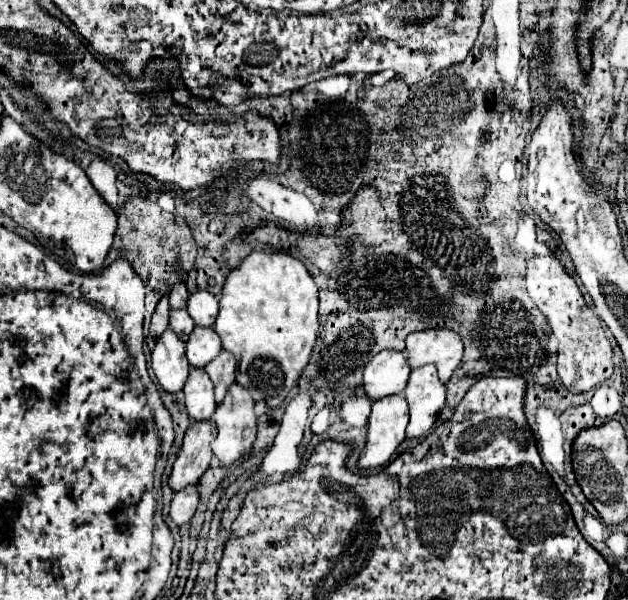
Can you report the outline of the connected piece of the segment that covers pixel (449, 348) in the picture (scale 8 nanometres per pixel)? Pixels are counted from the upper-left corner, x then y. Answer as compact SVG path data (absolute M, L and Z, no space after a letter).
M423 329L407 337L405 351L413 369L433 363L439 379L447 383L463 357L463 341L451 329Z

